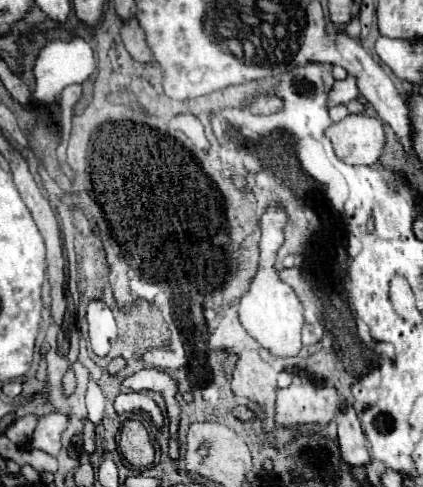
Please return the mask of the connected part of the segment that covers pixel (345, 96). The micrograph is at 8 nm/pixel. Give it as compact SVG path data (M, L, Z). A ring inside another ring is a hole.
M348 76L348 78L340 80L340 82L336 82L334 88L330 90L330 106L348 104L358 94L360 92L358 92L358 86L356 86L356 78L354 76Z

